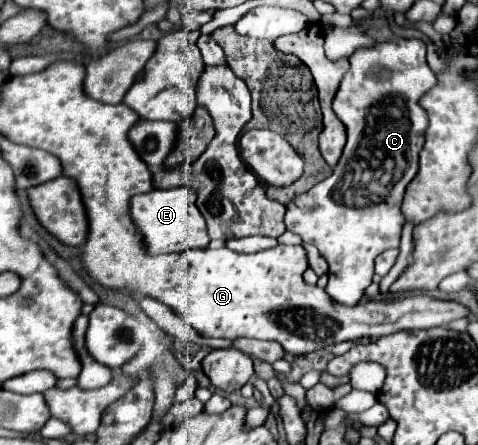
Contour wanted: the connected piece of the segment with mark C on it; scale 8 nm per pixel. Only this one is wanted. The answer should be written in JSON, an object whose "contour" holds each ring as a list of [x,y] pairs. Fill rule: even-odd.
{"contour":[[[393,39],[371,49],[359,49],[349,61],[351,69],[343,77],[333,99],[333,111],[347,127],[345,151],[331,177],[317,183],[307,193],[297,195],[287,205],[285,225],[287,231],[301,235],[305,243],[313,243],[329,263],[329,283],[325,289],[329,297],[343,305],[357,305],[371,285],[375,257],[391,247],[399,247],[405,221],[401,215],[401,201],[407,185],[417,175],[419,151],[425,143],[427,113],[417,101],[437,83],[437,79],[425,61],[425,43],[421,39]]]}

